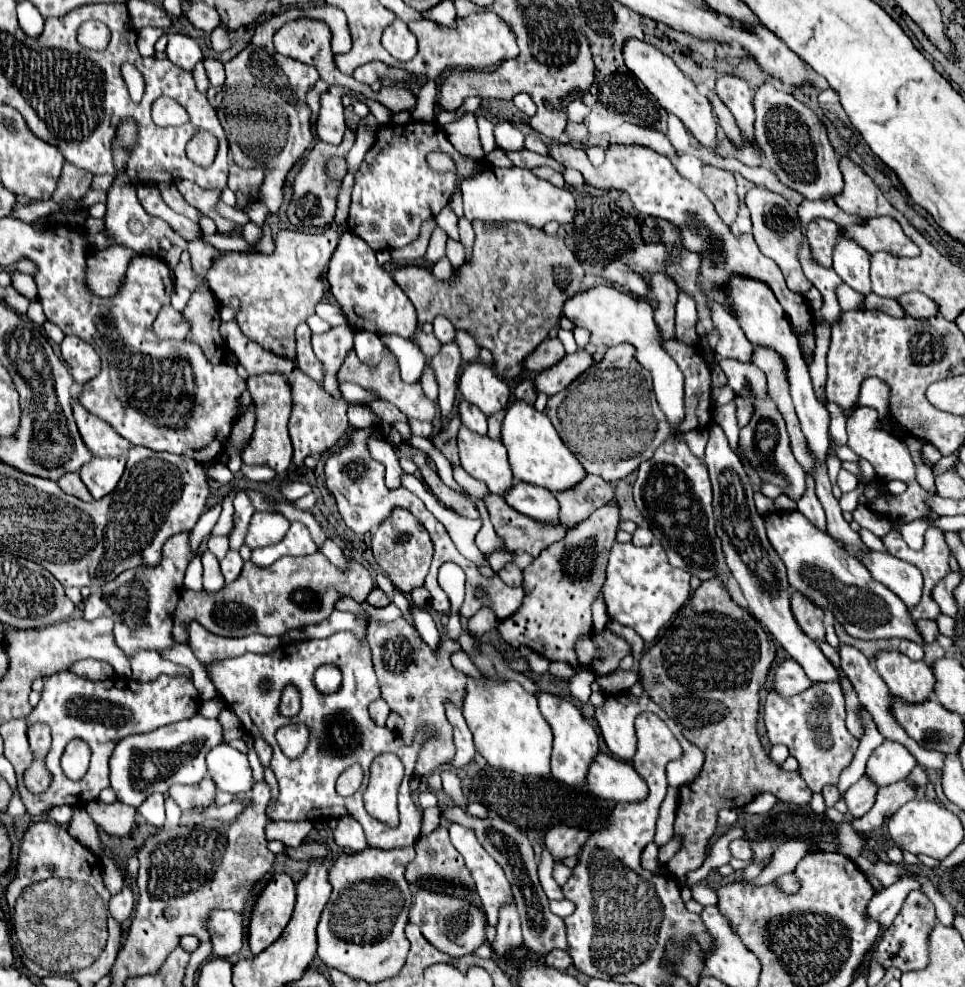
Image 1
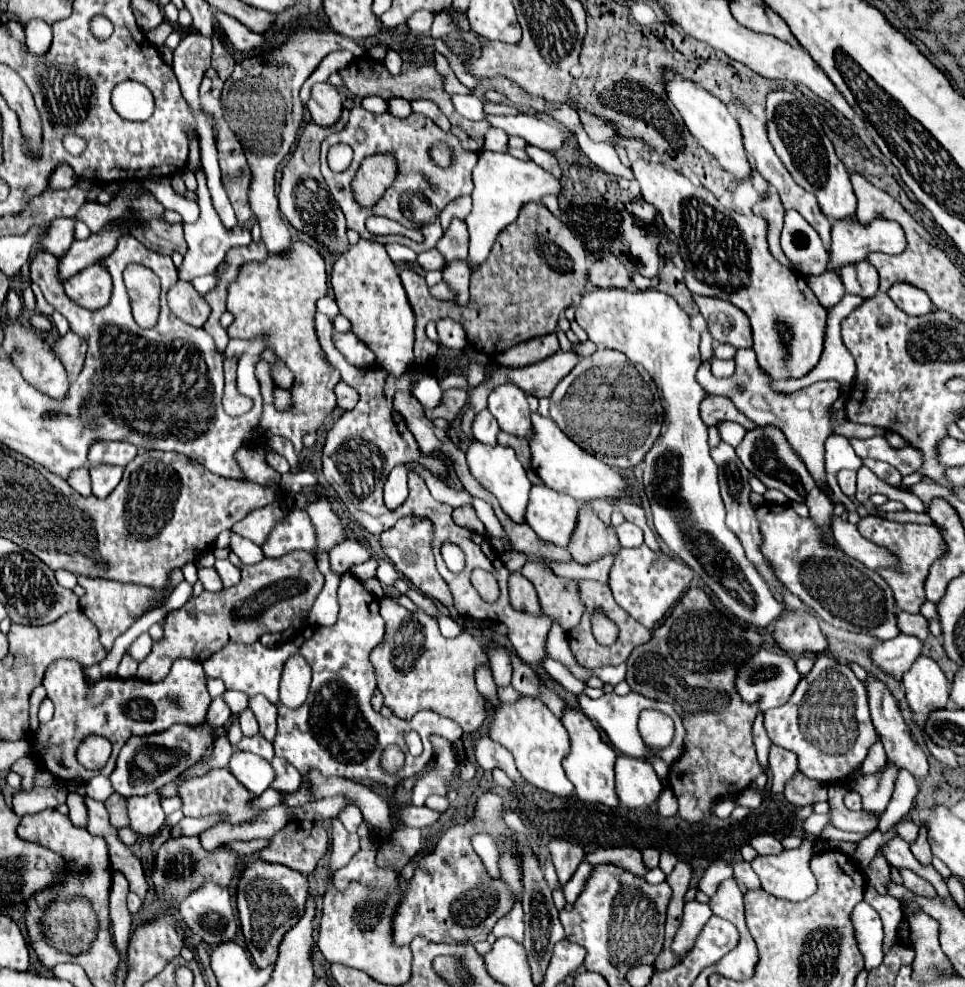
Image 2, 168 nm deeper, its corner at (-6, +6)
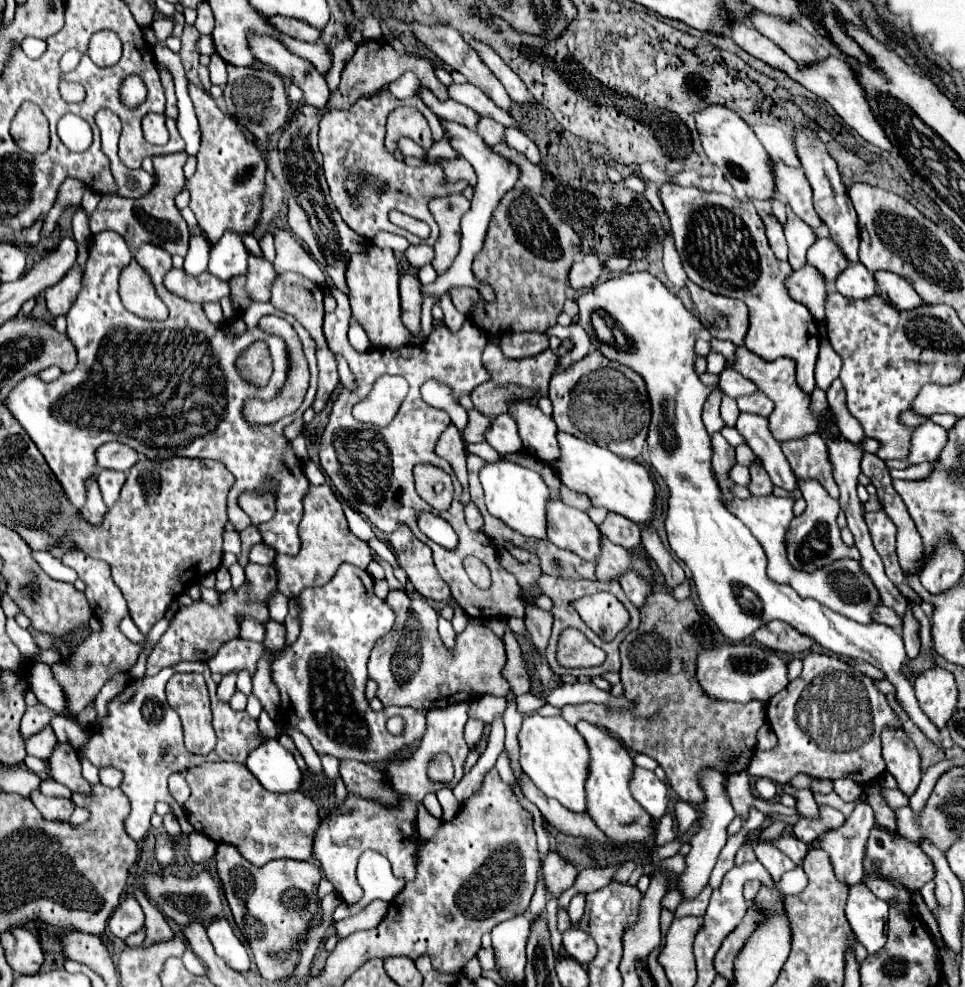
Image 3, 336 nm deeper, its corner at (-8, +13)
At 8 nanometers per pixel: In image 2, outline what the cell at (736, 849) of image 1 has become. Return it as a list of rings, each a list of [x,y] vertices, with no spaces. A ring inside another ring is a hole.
[[[757,835],[757,837],[753,837],[753,839],[749,841],[749,845],[751,845],[759,855],[777,855],[777,853],[783,851],[781,843],[779,843],[775,837],[771,837],[771,835]]]

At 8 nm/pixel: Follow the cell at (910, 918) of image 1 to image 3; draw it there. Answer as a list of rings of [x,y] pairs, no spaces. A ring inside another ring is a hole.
[[[879,824],[873,826],[867,838],[865,846],[865,878],[891,878],[891,880],[901,880],[905,888],[909,890],[919,890],[925,882],[933,880],[935,870],[931,864],[931,858],[919,848],[917,842],[901,836],[899,832],[891,832],[887,828],[879,828]]]

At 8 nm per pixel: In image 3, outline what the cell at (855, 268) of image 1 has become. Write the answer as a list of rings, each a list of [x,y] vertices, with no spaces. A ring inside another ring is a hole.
[[[857,262],[857,264],[851,264],[843,274],[837,276],[835,288],[845,298],[863,300],[875,294],[875,278],[867,268],[863,268],[861,262]]]

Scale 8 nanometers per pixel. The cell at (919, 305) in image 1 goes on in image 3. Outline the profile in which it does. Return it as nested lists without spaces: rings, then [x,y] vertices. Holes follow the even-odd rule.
[[[879,270],[873,276],[875,276],[875,284],[877,284],[879,294],[893,308],[897,308],[897,310],[911,310],[911,308],[917,308],[917,306],[923,304],[919,300],[919,296],[915,296],[915,290],[901,276],[895,276],[895,274],[885,272],[885,270]]]

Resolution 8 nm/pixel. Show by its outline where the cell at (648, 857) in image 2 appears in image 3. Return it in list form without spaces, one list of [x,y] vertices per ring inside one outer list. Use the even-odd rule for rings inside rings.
[[[635,860],[623,862],[623,864],[617,868],[617,872],[613,874],[613,882],[627,882],[633,870],[635,870]]]

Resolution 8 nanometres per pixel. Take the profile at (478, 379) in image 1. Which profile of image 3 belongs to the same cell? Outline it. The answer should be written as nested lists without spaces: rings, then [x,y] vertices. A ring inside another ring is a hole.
[[[511,402],[509,414],[519,424],[519,434],[527,454],[549,464],[559,460],[561,450],[557,444],[557,424],[551,416],[545,416],[529,402]]]

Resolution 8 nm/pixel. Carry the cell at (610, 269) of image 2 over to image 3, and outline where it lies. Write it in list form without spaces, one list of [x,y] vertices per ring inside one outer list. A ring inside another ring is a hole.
[[[577,254],[569,270],[569,286],[573,290],[591,288],[601,274],[605,274],[605,268],[595,254]]]

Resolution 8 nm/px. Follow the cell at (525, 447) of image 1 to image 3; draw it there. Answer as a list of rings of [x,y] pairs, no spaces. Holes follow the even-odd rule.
[[[559,432],[559,446],[561,446],[561,460],[553,464],[553,470],[559,474],[561,482],[567,484],[567,488],[587,494],[591,498],[591,504],[595,504],[595,508],[607,508],[607,512],[627,516],[639,528],[645,528],[653,522],[655,482],[643,464],[619,458],[611,454],[609,448],[583,442],[565,432]]]

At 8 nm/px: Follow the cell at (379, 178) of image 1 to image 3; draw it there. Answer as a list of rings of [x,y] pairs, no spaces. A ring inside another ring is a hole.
[[[387,88],[381,92],[359,98],[349,110],[329,110],[321,118],[319,130],[319,150],[323,154],[323,170],[329,184],[329,194],[333,198],[335,208],[339,210],[343,222],[361,236],[373,238],[379,230],[391,232],[391,222],[387,214],[391,210],[405,212],[417,220],[423,220],[431,226],[431,234],[427,240],[407,238],[411,244],[429,244],[433,246],[437,240],[437,222],[427,212],[427,192],[463,192],[467,188],[465,180],[447,182],[445,172],[439,164],[423,164],[419,168],[401,164],[387,148],[385,148],[385,122],[391,110],[399,106],[417,108],[431,126],[433,142],[443,138],[443,128],[439,118],[423,104],[421,98],[395,98]],[[351,198],[359,200],[359,206],[353,206]]]

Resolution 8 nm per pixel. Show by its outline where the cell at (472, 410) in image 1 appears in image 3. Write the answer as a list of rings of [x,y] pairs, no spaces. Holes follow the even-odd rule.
[[[499,414],[493,424],[491,432],[487,432],[487,442],[501,454],[513,454],[523,450],[523,442],[519,438],[519,430],[515,420],[509,414]]]

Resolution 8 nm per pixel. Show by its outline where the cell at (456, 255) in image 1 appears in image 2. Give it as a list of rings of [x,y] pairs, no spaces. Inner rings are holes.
[[[455,259],[451,261],[445,271],[443,271],[443,281],[457,291],[457,303],[465,303],[469,301],[469,277],[471,277],[471,271],[465,263],[465,259]]]

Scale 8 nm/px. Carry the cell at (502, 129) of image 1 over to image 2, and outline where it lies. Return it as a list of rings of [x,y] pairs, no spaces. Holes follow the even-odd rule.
[[[451,95],[455,109],[467,117],[467,119],[479,119],[485,121],[485,111],[481,105],[481,99],[477,95]]]

